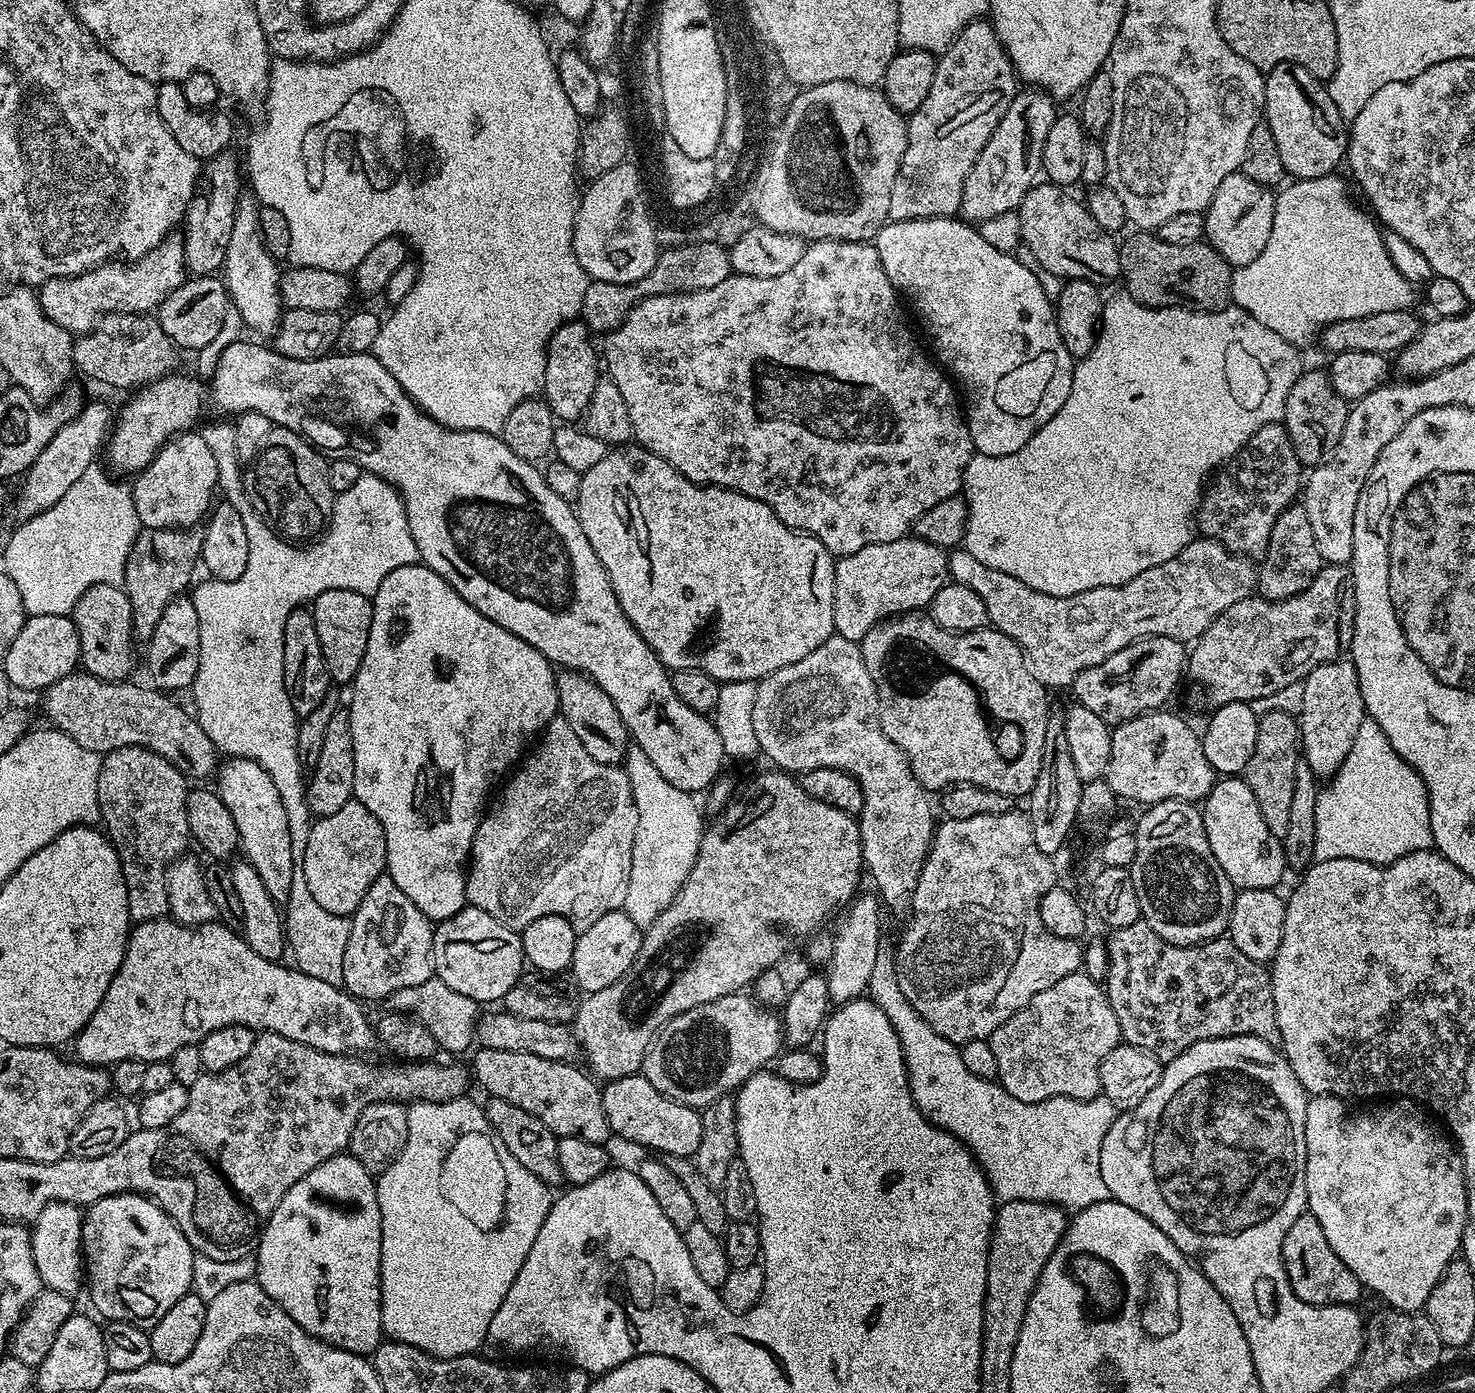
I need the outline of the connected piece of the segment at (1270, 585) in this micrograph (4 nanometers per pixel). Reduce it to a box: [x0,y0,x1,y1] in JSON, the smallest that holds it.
[1258,502,1322,600]

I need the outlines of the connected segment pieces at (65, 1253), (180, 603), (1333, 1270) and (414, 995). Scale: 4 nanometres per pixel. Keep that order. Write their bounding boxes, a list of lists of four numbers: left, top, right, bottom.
[[30,1204,86,1295],[146,594,200,694],[1282,1211,1362,1308],[387,979,482,1052]]

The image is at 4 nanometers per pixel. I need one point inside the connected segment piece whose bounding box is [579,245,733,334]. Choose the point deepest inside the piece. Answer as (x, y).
(606, 304)

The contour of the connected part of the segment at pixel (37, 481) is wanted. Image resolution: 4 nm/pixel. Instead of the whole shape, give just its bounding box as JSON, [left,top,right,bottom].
[16,401,114,521]

